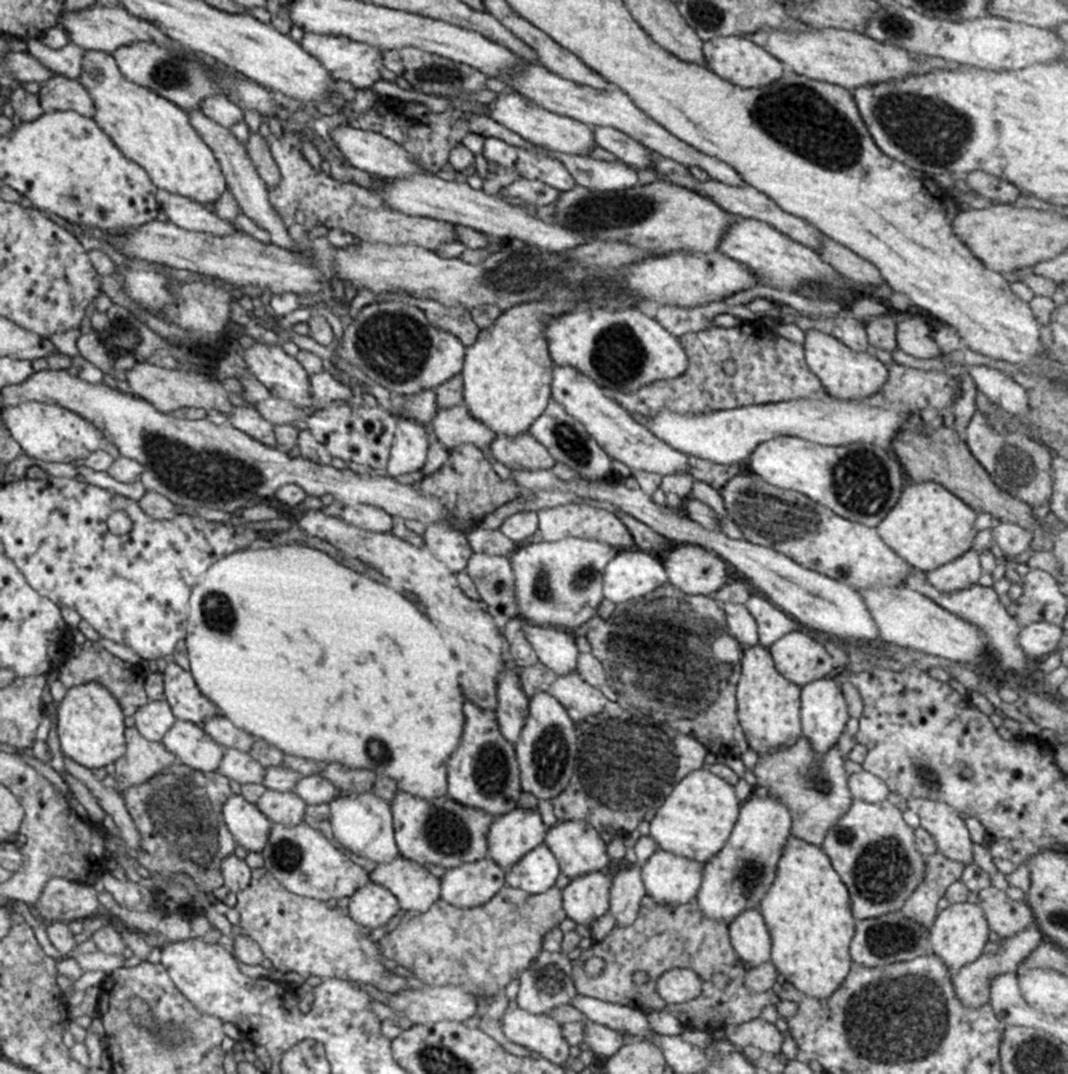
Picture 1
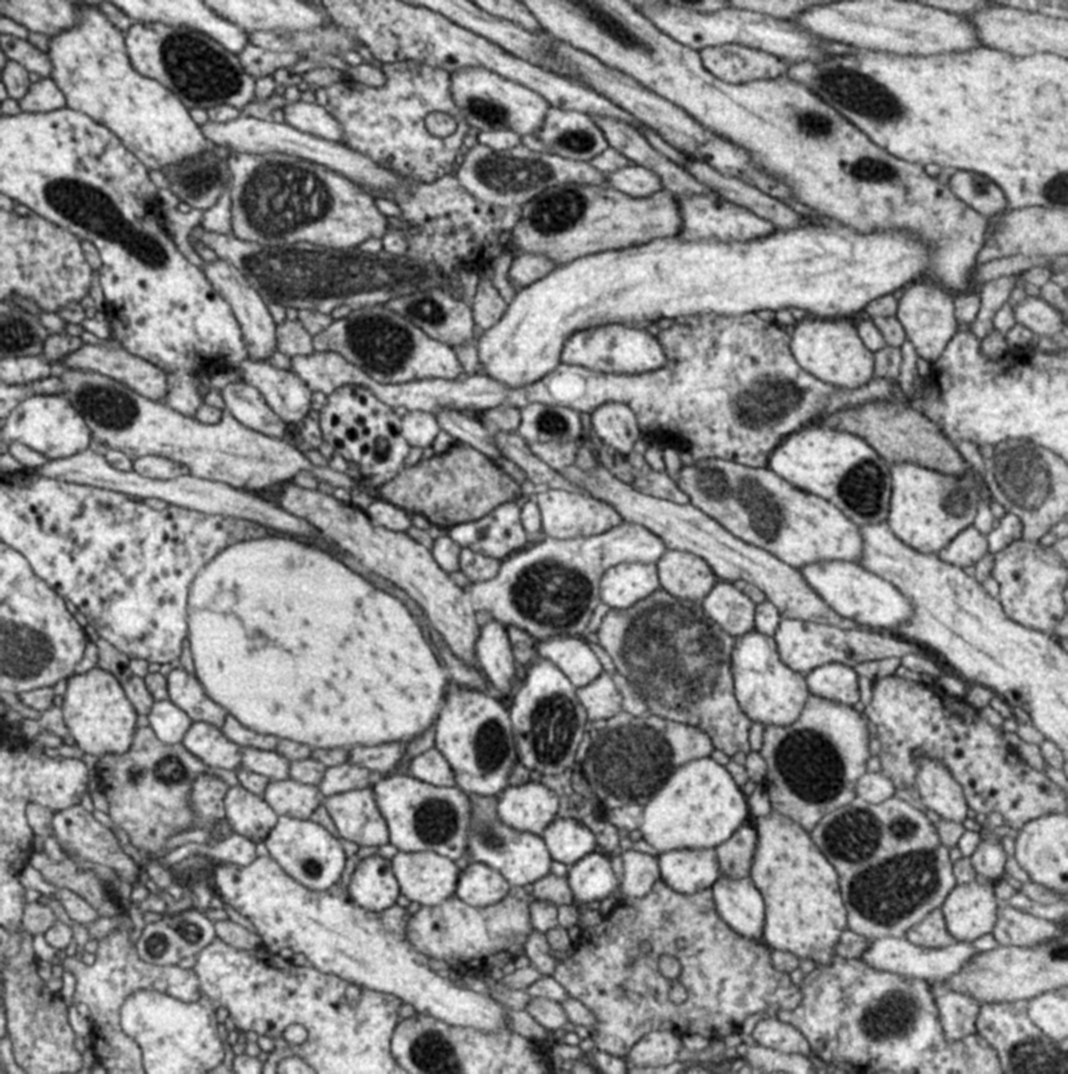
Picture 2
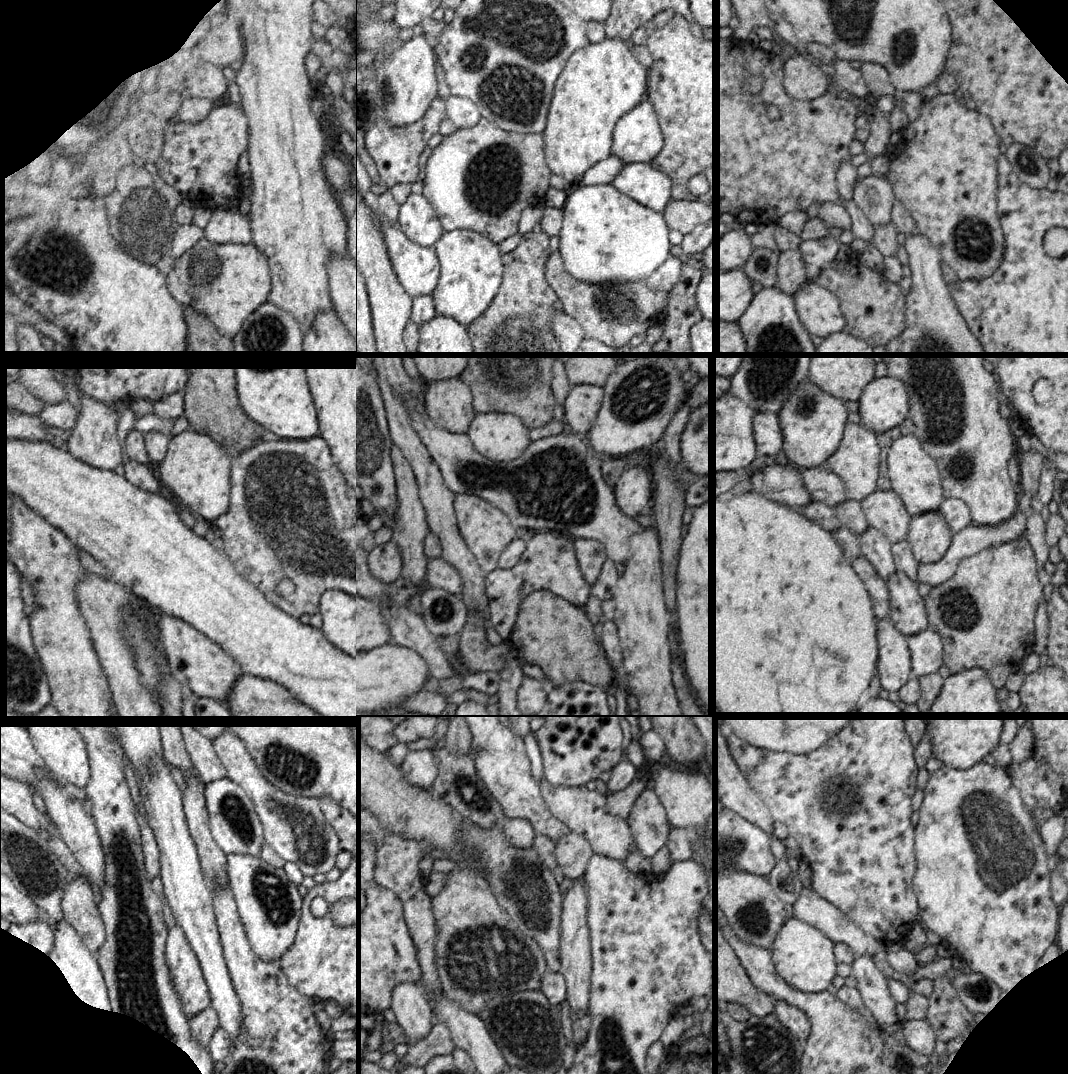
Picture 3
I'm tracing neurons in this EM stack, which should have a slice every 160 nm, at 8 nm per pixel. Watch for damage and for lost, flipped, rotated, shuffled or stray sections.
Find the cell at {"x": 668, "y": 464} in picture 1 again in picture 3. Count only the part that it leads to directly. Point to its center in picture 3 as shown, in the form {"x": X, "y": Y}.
{"x": 384, "y": 563}

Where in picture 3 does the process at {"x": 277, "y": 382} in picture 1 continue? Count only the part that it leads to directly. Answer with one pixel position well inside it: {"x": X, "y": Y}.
{"x": 574, "y": 952}

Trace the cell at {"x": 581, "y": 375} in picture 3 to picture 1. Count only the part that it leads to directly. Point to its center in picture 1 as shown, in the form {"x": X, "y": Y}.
{"x": 580, "y": 700}

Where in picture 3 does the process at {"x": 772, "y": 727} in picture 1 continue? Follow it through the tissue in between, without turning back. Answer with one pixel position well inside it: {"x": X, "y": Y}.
{"x": 471, "y": 270}

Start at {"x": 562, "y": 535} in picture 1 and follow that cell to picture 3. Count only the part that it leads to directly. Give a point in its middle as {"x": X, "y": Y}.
{"x": 487, "y": 530}

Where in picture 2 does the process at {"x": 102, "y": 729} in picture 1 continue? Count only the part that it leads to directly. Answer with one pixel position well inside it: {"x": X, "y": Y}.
{"x": 100, "y": 718}

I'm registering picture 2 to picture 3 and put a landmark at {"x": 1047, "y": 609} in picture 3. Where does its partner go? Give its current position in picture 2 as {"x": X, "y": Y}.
{"x": 116, "y": 838}

